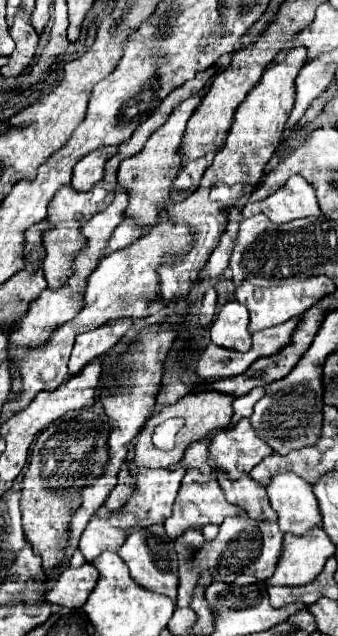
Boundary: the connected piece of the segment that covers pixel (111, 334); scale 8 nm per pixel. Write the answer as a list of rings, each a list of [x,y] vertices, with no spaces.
[[[122,317],[122,319],[110,321],[106,325],[100,325],[98,329],[80,333],[76,337],[76,343],[74,343],[74,349],[72,349],[72,355],[70,355],[70,363],[68,363],[70,373],[76,375],[92,359],[104,355],[110,347],[114,347],[122,339],[122,335],[132,325],[134,325],[134,321],[130,317]]]

